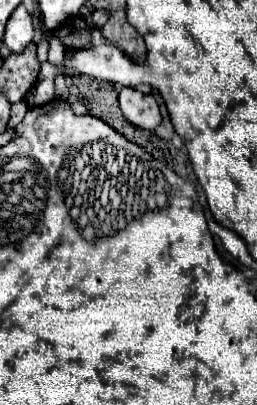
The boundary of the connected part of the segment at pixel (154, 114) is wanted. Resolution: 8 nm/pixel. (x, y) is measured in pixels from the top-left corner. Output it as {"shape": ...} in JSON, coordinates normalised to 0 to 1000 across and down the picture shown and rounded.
{"shape":[[[471,217],[463,262],[479,286],[533,316],[603,321],[626,306],[626,272],[595,232],[556,232],[525,217]]]}

